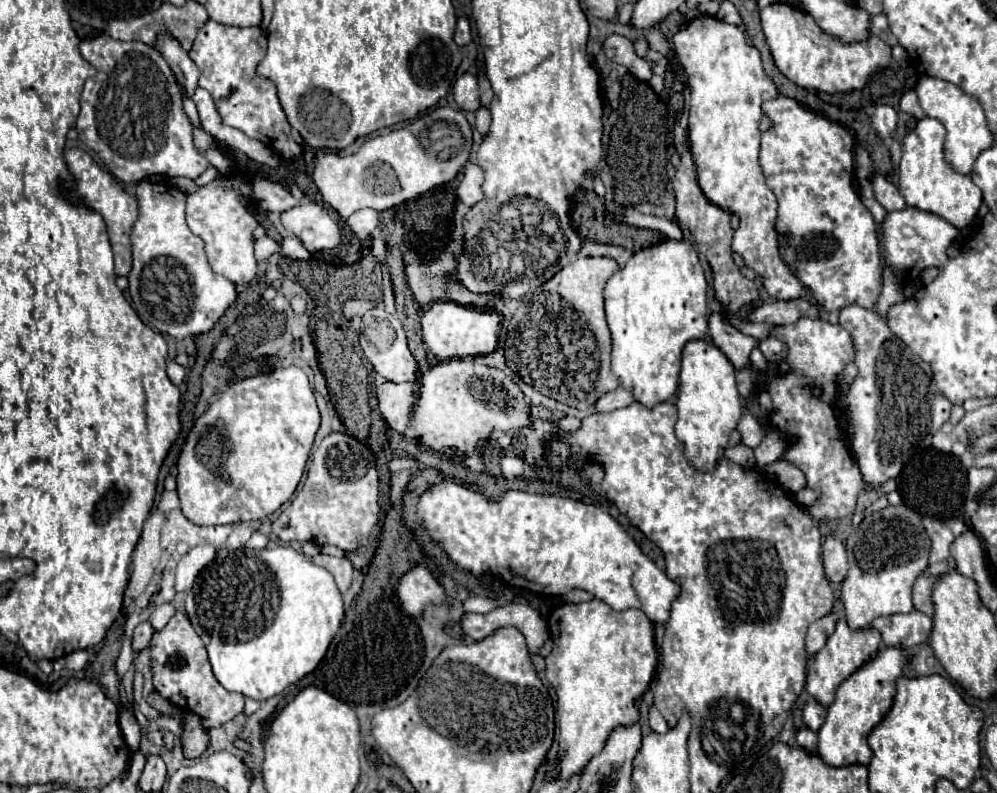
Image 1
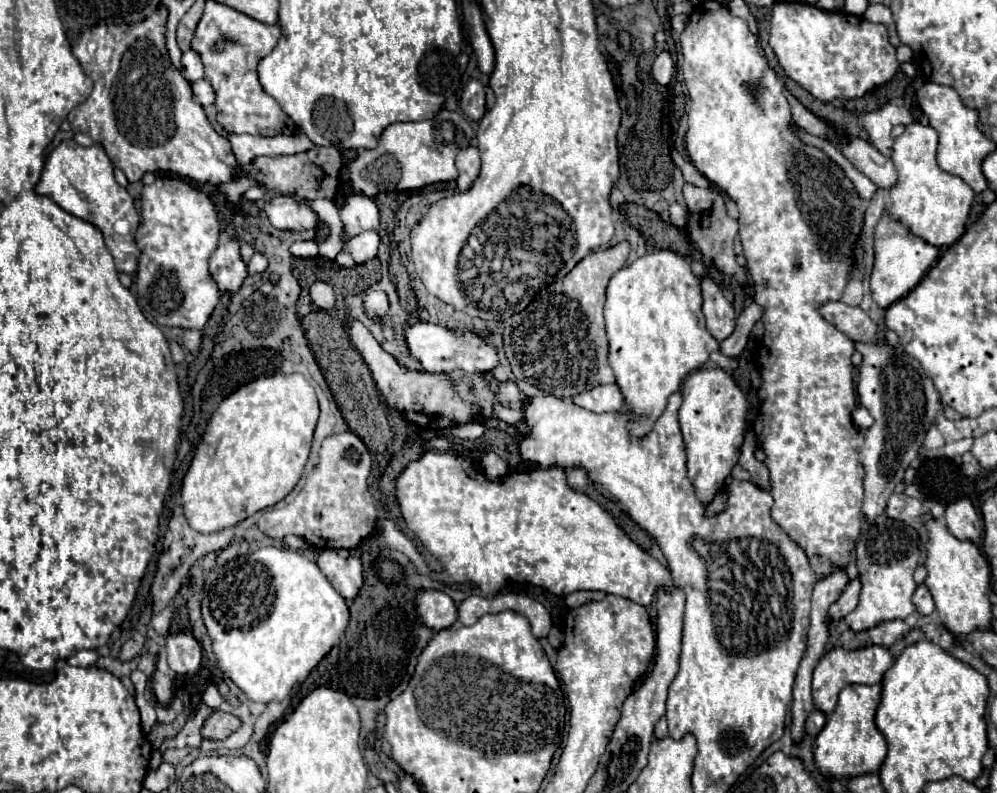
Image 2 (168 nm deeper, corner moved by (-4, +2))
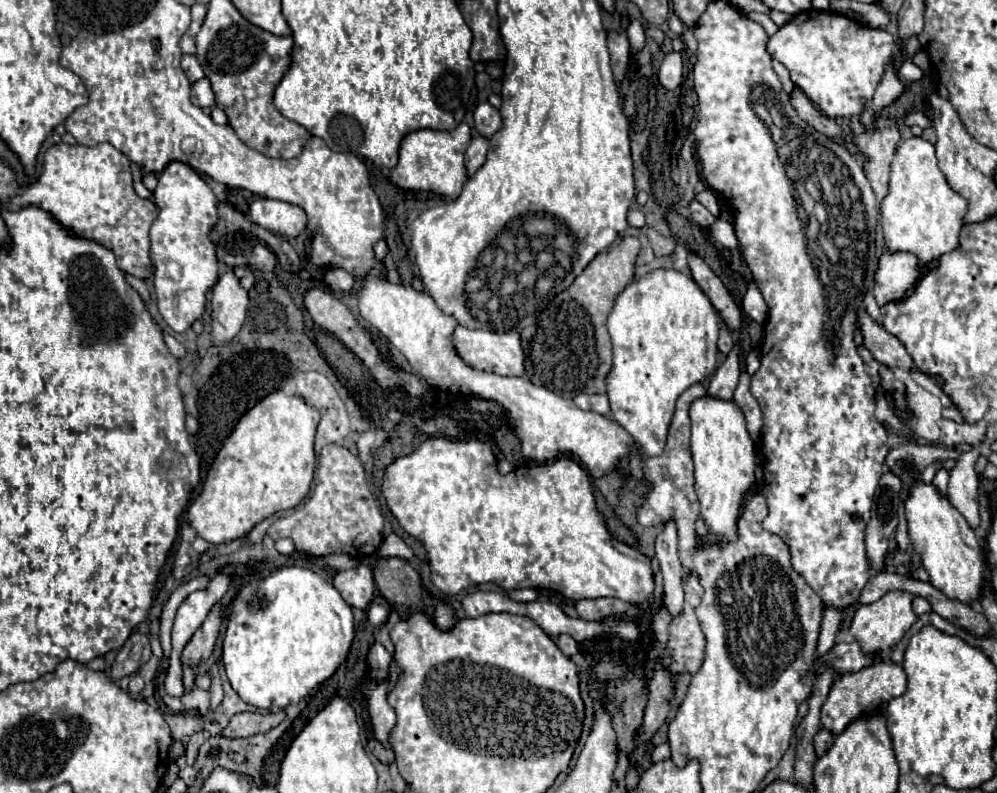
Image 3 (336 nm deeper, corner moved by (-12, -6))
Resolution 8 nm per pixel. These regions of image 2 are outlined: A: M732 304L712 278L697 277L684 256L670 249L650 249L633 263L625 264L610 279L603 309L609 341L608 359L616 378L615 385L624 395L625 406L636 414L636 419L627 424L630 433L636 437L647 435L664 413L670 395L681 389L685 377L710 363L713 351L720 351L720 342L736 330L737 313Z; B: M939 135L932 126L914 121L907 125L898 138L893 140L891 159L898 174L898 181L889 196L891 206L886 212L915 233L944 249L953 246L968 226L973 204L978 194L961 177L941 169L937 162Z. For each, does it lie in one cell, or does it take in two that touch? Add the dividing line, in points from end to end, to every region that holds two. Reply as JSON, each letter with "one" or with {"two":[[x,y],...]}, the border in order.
{"A":{"two":[[702,279],[700,281],[701,307],[705,326],[719,342]]},"B":"one"}

